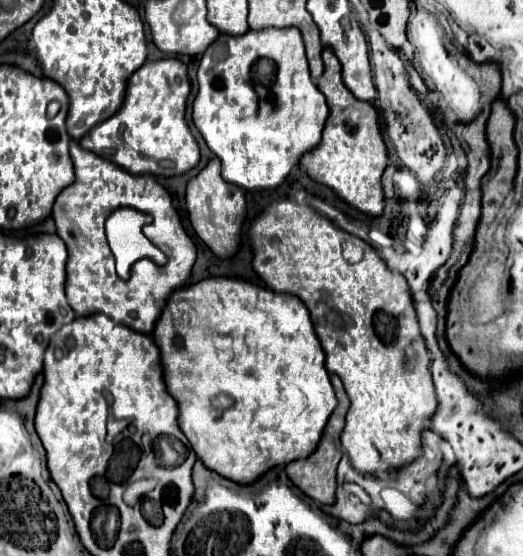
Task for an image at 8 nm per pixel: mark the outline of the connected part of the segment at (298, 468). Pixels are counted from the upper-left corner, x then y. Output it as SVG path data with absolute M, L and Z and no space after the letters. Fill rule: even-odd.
M330 374L332 378L332 386L336 390L336 398L338 398L338 406L334 408L334 414L330 416L328 424L326 424L326 430L322 432L322 442L318 444L318 448L314 450L314 454L310 454L308 458L304 460L294 460L290 464L286 464L286 474L288 478L292 480L294 486L298 486L306 496L314 498L316 502L320 504L332 504L334 502L334 490L336 490L336 466L342 458L342 444L340 444L340 432L344 428L344 416L348 412L348 406L350 406L350 400L344 392L344 386L342 386L342 380L336 376L336 374Z

